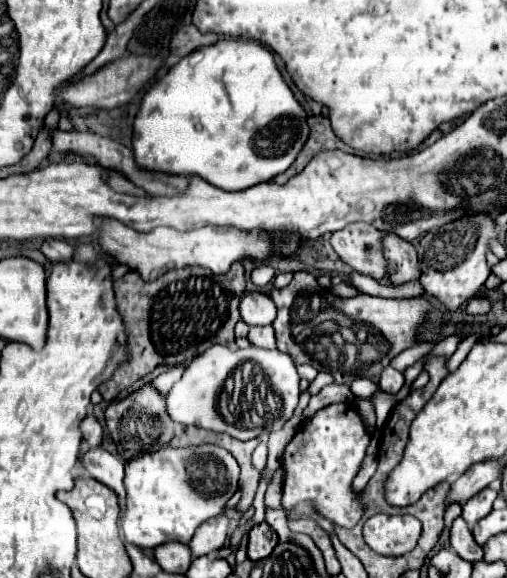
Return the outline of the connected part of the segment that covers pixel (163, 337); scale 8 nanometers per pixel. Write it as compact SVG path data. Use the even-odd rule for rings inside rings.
M242 263L232 265L226 275L214 275L210 269L202 267L184 267L172 269L152 283L142 281L136 271L128 271L124 277L116 279L116 309L124 321L130 359L98 387L100 395L112 401L122 389L132 387L158 365L186 365L216 343L236 347L234 325L240 321L238 303L244 289L246 275Z

